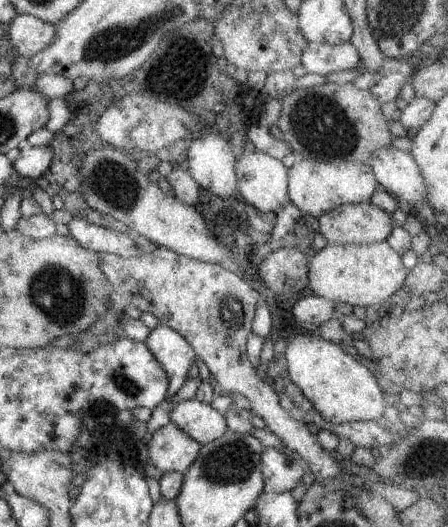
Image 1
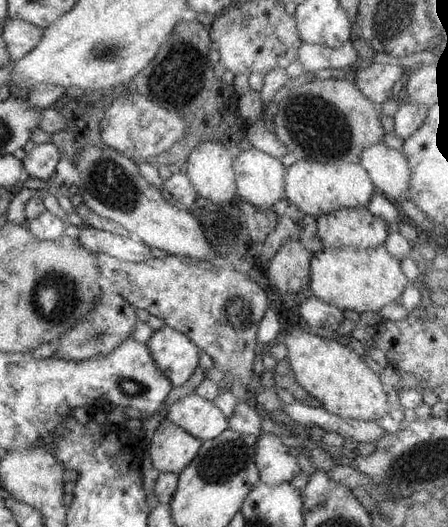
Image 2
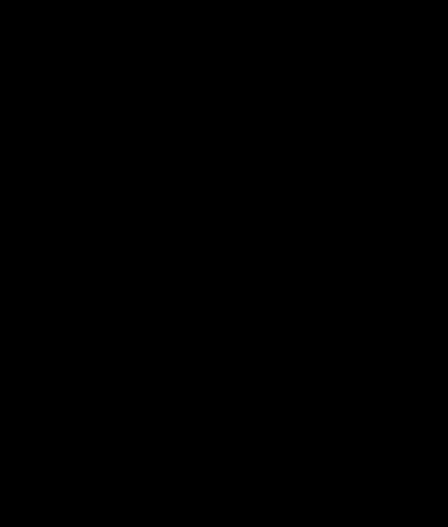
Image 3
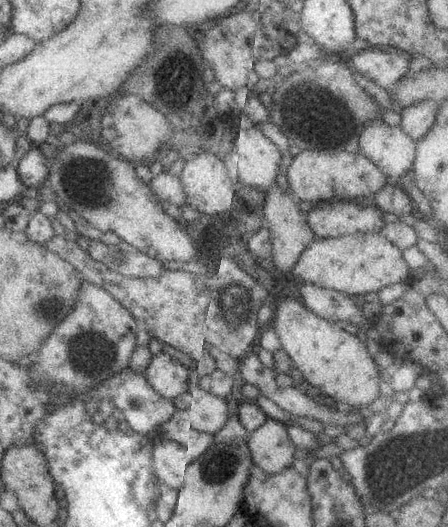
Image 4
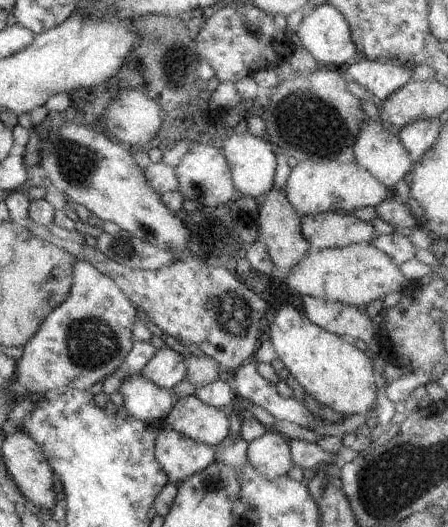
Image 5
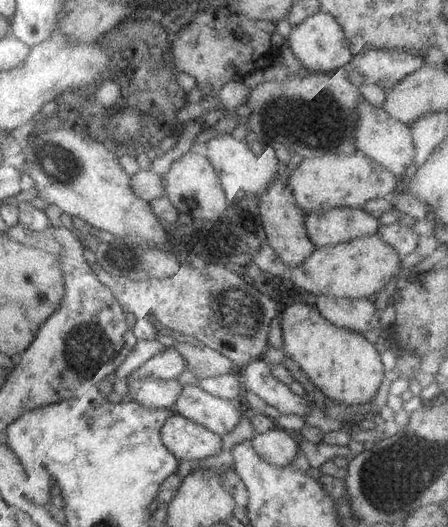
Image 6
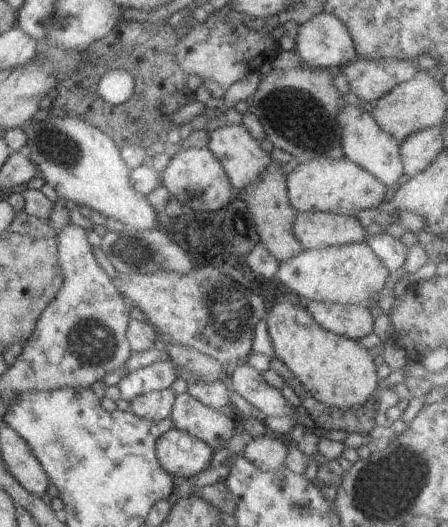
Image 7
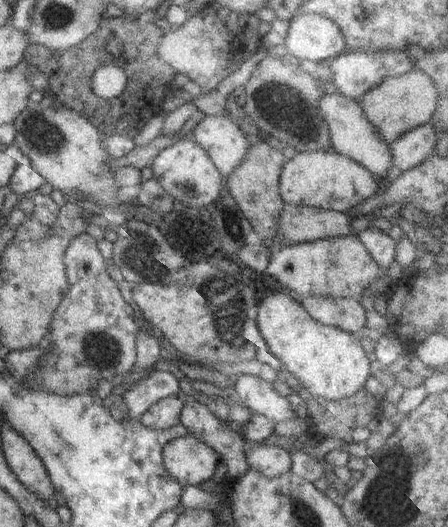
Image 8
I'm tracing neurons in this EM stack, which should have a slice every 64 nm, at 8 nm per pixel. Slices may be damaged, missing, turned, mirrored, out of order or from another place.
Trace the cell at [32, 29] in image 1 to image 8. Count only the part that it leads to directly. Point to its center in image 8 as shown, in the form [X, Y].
[2, 49]

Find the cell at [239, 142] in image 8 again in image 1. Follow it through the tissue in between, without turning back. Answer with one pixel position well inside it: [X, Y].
[263, 180]

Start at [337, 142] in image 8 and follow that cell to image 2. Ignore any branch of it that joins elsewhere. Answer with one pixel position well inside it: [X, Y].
[390, 171]

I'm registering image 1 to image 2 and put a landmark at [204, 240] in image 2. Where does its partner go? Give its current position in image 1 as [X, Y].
[202, 237]

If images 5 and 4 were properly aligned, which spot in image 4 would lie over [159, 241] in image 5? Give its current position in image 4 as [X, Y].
[158, 252]

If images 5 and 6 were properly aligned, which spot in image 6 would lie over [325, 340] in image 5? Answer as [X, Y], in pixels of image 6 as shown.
[335, 335]

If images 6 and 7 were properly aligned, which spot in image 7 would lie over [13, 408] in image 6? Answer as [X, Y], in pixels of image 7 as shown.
[19, 394]

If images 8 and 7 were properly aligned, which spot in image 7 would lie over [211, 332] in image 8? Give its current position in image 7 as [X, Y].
[203, 325]

